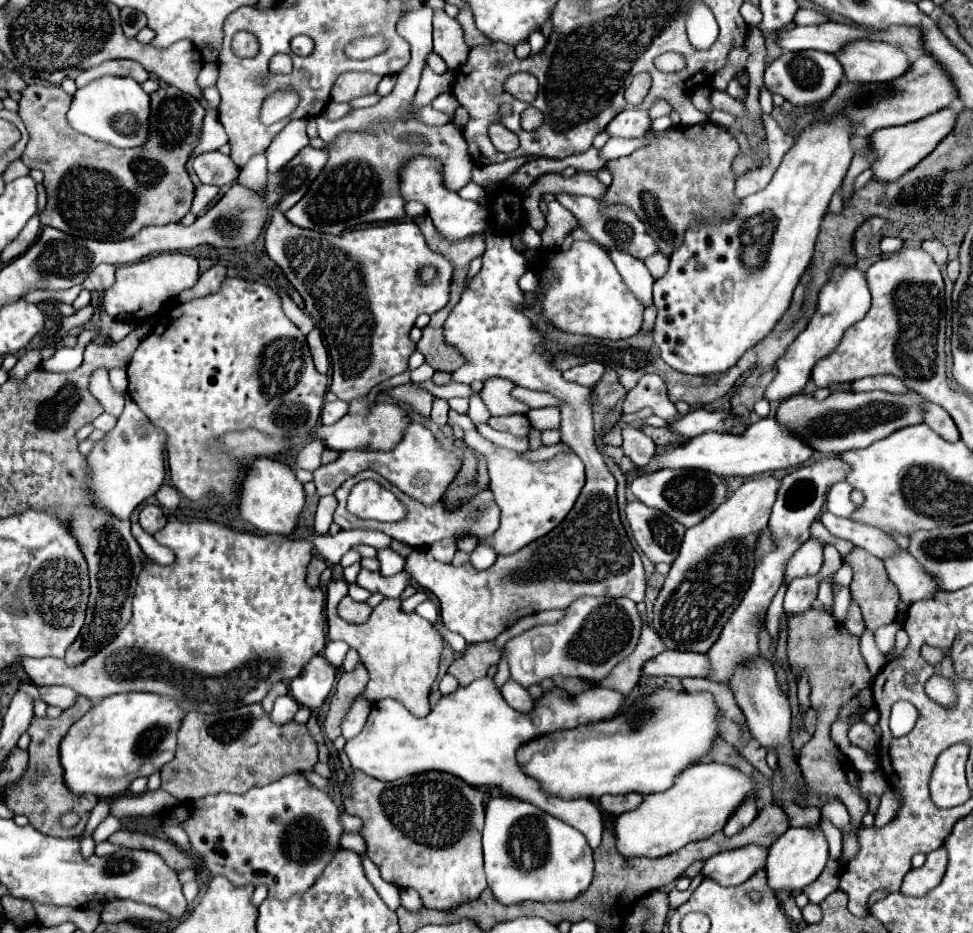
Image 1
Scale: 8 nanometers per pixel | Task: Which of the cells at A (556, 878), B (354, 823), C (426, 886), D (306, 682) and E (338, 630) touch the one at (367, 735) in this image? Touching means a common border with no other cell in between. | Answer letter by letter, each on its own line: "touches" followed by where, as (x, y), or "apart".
A: touches (554, 816)
B: apart
C: touches (417, 773)
D: apart
E: touches (403, 705)

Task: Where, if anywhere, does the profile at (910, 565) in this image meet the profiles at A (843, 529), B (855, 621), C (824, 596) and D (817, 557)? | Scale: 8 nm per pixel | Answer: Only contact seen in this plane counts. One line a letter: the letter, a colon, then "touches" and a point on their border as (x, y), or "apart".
A: touches (892, 555)
B: apart
C: apart
D: apart

